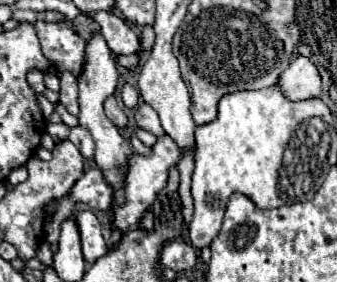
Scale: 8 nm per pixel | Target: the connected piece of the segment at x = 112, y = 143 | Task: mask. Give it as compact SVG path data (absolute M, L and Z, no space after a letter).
M93 33L93 37L87 41L85 61L83 61L83 69L79 73L79 107L81 107L79 125L89 129L93 139L95 139L95 147L97 147L95 149L95 163L97 163L99 169L103 169L107 183L115 189L113 203L115 201L123 201L123 181L125 181L127 163L129 163L129 157L131 157L129 141L119 135L117 127L105 117L105 111L103 111L103 101L109 95L115 93L117 79L119 79L117 65L115 65L115 59L113 59L103 35L101 33Z

